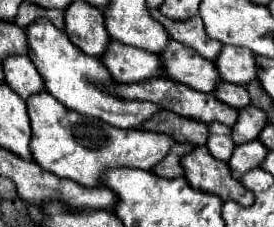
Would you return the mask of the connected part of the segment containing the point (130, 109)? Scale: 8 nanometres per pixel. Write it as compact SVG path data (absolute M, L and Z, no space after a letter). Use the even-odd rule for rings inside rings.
M37 20L27 26L27 56L43 76L45 88L59 102L79 114L99 118L115 128L137 128L139 122L145 122L147 118L151 118L151 114L155 114L155 106L151 106L149 102L123 102L121 98L107 94L105 88L111 86L113 80L101 60L79 52L77 46L71 44L67 34L47 20Z

